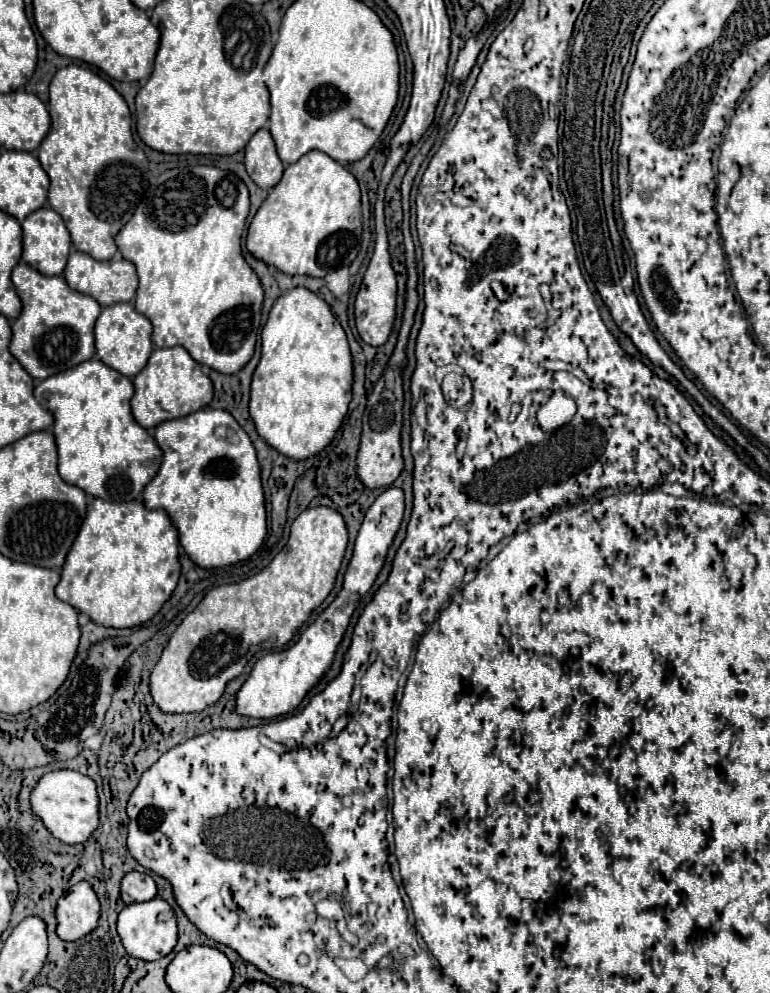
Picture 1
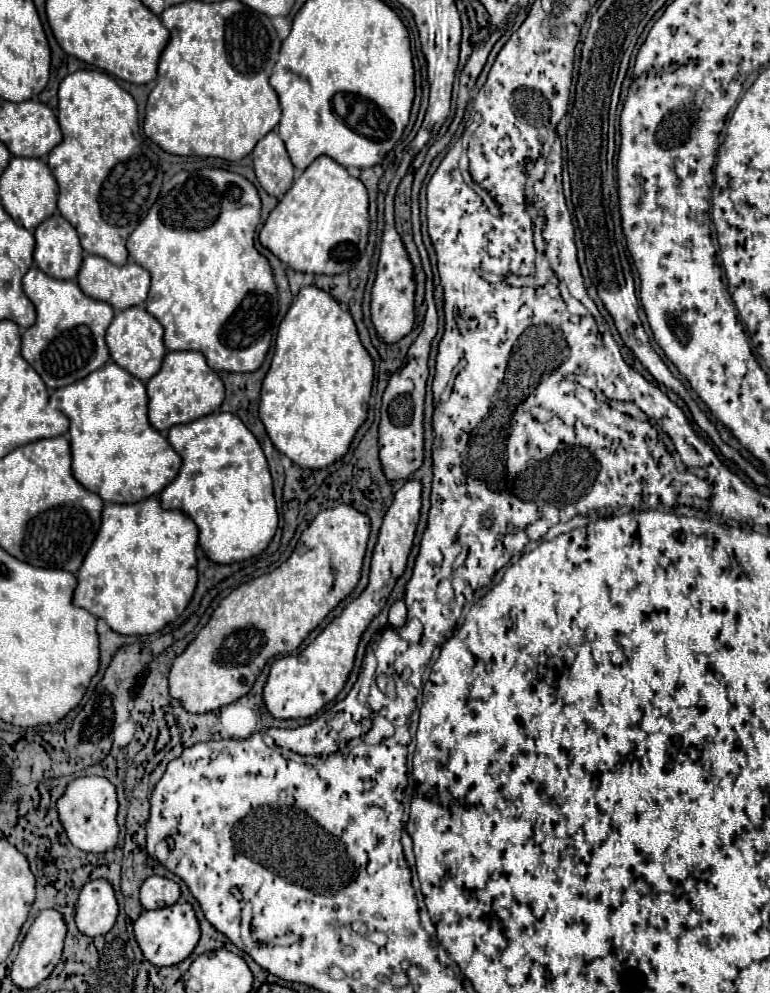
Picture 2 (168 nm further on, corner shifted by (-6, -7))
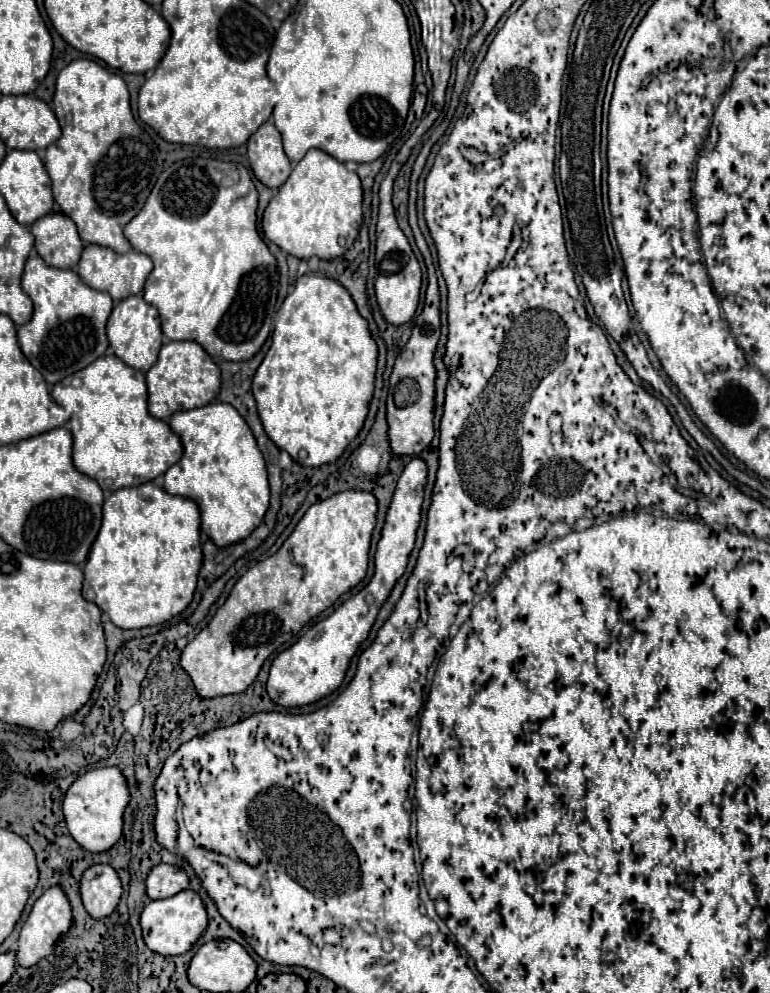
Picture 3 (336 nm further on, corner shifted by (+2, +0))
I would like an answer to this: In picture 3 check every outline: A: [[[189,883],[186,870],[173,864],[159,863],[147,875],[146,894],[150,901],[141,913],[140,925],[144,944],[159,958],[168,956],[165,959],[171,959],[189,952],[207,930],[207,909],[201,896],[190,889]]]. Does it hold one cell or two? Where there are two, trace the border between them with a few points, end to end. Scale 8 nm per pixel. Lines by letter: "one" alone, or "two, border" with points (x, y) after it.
A: two, border (189, 889), (183, 889), (167, 897), (150, 899)

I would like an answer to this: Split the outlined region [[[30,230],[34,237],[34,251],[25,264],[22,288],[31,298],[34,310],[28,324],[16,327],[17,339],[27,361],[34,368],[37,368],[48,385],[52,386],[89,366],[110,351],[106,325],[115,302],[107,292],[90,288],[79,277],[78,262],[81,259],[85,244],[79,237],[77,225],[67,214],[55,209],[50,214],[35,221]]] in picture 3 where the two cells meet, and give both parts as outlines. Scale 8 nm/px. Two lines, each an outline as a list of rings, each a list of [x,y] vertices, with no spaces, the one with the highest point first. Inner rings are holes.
[[[55,209],[50,214],[35,221],[30,230],[34,237],[34,251],[41,256],[44,262],[55,268],[78,271],[78,262],[81,259],[85,244],[79,237],[77,225],[67,214]]]
[[[33,251],[25,264],[22,288],[31,298],[34,310],[28,324],[16,327],[19,347],[49,386],[79,372],[110,351],[106,325],[115,302],[107,292],[85,284],[78,271],[49,266]]]

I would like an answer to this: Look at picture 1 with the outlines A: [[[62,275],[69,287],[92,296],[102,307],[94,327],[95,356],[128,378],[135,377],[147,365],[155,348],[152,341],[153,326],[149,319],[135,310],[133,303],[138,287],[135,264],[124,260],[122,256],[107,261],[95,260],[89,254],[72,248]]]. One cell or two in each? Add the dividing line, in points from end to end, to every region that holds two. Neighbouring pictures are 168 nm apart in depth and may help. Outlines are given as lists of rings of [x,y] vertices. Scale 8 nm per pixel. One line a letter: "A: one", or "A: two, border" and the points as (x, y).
A: two, border (132, 302), (118, 302), (102, 308)

